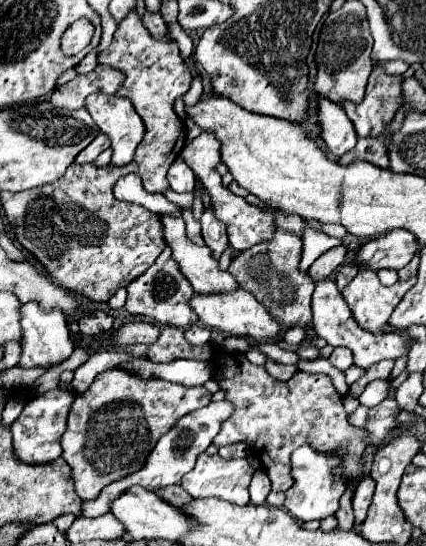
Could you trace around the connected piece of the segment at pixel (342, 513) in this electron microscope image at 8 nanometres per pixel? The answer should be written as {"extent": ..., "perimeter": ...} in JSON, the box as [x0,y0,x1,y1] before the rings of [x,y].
{"extent":[334,490,354,530],"perimeter":[[[346,490],[344,496],[340,498],[340,508],[334,514],[338,520],[340,530],[350,530],[354,526],[354,514],[352,514],[352,490]]]}

